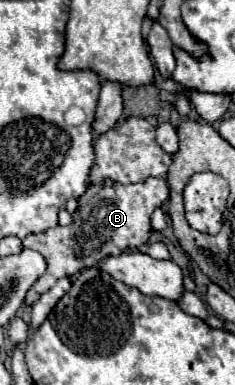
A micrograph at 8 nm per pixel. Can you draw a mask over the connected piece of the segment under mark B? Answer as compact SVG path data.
M162 177L146 179L134 185L116 185L106 181L102 185L90 185L90 189L78 199L78 211L72 225L54 227L38 235L28 235L22 243L24 247L38 249L48 259L46 273L30 287L26 293L26 305L34 305L42 293L46 293L58 279L72 277L84 267L94 267L100 259L108 255L120 255L126 249L140 247L148 243L152 235L150 215L156 207L164 205L168 199L168 185Z

